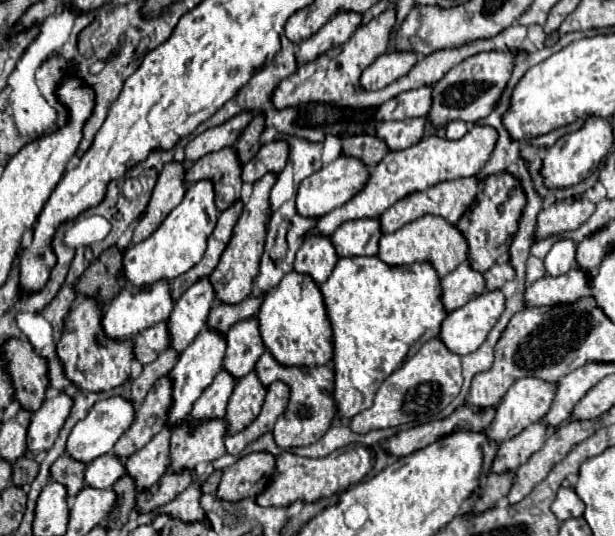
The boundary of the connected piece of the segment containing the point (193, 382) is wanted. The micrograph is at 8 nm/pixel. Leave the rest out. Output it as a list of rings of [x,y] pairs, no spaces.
[[[202,329],[196,339],[180,353],[180,359],[176,363],[176,367],[168,373],[170,381],[172,381],[172,409],[168,415],[168,423],[166,425],[174,425],[180,427],[190,411],[192,411],[192,403],[202,395],[202,391],[212,383],[212,379],[222,371],[222,363],[224,363],[224,355],[226,355],[226,337],[220,331],[212,331],[212,329]]]

